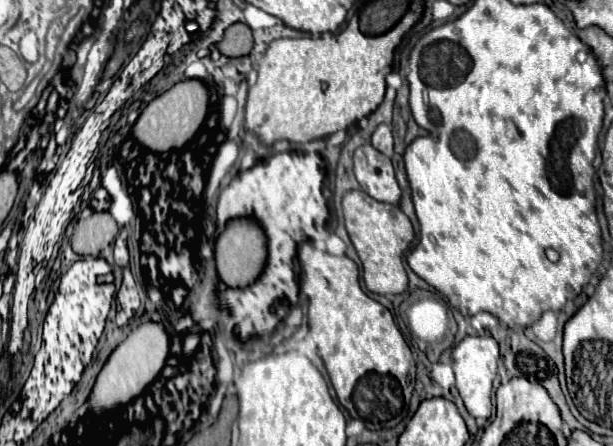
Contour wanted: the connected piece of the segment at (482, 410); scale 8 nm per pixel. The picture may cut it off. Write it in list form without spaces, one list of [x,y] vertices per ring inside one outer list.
[[[465,336],[453,348],[453,372],[457,378],[457,390],[465,402],[465,408],[473,418],[491,416],[491,382],[497,374],[499,346],[493,336]]]

